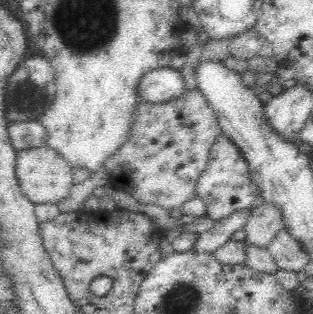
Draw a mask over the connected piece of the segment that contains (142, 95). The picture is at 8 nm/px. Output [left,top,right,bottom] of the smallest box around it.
[138,67,185,104]

